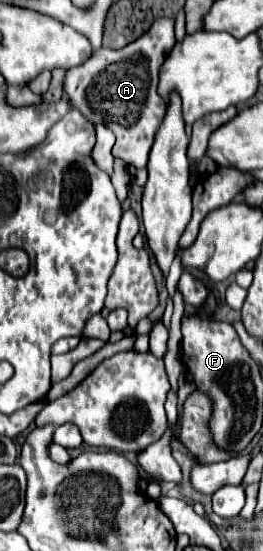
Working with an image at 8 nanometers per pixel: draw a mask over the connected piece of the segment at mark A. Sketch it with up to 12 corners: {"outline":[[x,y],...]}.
{"outline":[[174,16],[70,68],[64,94],[146,166],[166,114],[156,88]]}

